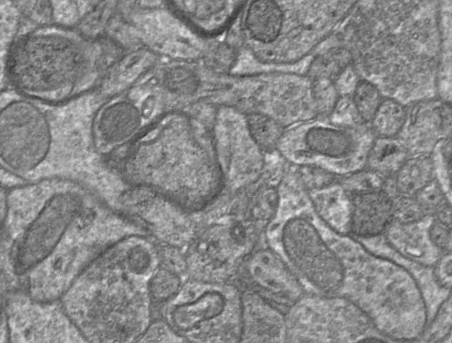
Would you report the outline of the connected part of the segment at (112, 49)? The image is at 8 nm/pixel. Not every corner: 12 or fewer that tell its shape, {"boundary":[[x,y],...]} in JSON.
{"boundary":[[40,26],[32,38],[61,37],[81,51],[82,74],[70,99],[97,88],[126,53],[106,35],[76,28]]}

